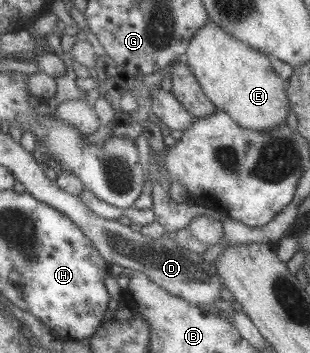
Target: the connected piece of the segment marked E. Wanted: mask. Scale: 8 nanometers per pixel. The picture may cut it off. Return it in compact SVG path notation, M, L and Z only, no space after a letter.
M207 18L189 39L184 63L190 68L207 100L213 103L216 110L231 116L239 127L267 131L285 123L289 110L285 80L274 73L271 57L227 35L211 19Z

